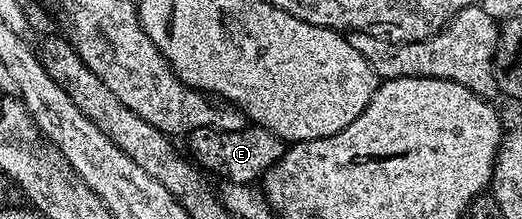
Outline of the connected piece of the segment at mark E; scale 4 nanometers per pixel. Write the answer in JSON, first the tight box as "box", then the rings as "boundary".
{"box":[189,124,285,184],"boundary":[[[254,124],[248,125],[237,132],[221,132],[213,128],[197,128],[190,134],[189,142],[191,142],[192,154],[190,154],[190,157],[204,171],[219,169],[224,174],[222,177],[226,181],[242,182],[244,184],[258,183],[263,175],[267,173],[267,170],[273,168],[277,164],[277,160],[281,160],[285,149],[285,143],[282,138]]]}

